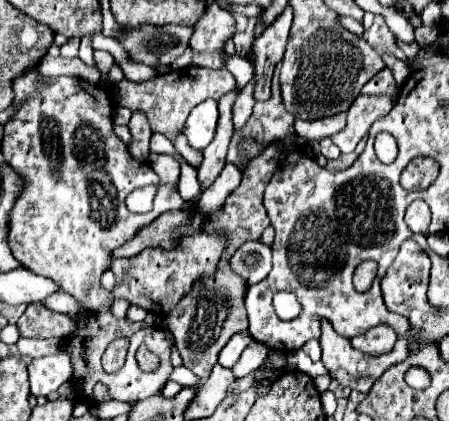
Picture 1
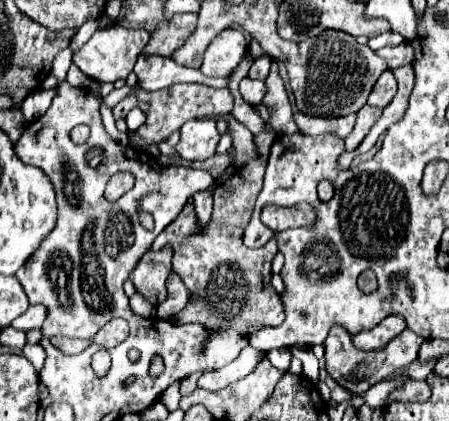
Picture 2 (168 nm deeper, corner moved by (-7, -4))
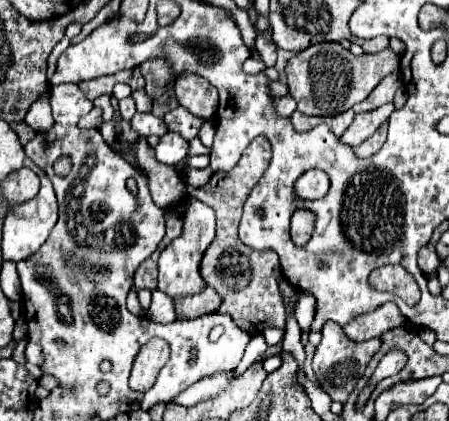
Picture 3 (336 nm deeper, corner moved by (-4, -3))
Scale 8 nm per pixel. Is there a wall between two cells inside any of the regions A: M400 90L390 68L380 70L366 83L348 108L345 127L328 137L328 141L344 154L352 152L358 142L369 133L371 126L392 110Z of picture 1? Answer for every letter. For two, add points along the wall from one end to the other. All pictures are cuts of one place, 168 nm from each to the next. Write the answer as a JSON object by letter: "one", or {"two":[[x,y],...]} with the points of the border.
{"A":{"two":[[360,93],[388,94],[396,97]]}}

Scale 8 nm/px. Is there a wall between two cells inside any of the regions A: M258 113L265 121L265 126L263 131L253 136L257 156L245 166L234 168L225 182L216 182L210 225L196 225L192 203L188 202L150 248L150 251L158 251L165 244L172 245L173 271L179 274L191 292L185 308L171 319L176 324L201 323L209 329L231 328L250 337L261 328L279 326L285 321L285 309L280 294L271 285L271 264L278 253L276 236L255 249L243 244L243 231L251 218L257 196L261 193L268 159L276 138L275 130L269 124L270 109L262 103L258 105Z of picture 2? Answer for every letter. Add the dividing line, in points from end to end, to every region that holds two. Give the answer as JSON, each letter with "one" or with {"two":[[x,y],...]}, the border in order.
{"A":"one"}

